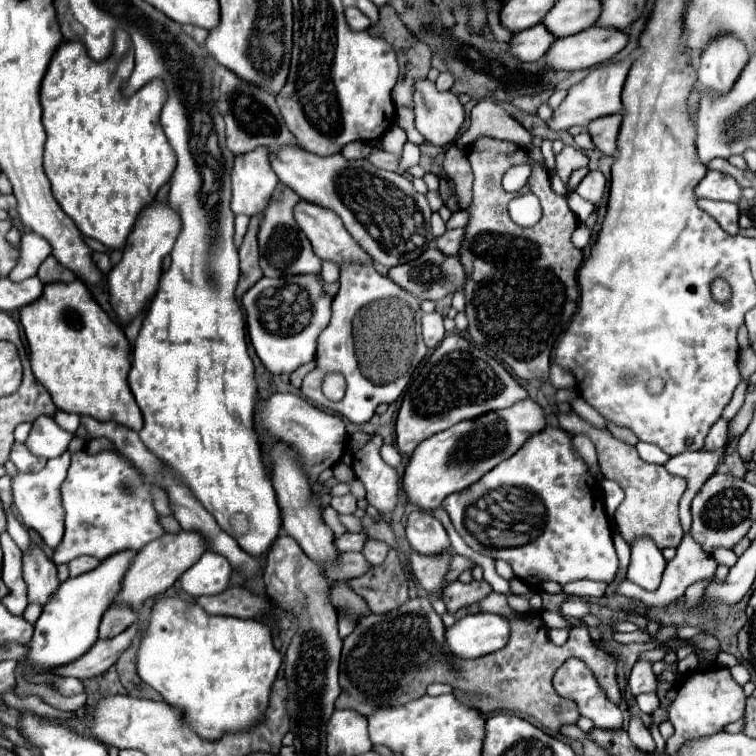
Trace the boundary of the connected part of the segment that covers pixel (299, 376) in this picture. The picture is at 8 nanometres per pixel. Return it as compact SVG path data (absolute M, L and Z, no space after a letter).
M314 361L312 363L306 363L306 365L302 365L302 367L298 367L292 375L290 375L290 383L298 389L300 385L302 385L302 379L306 377L306 373L310 373L314 369Z

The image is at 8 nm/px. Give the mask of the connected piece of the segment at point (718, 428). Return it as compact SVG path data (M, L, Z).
M718 419L708 437L706 437L706 443L704 443L704 449L706 451L716 451L716 449L722 449L726 445L726 431L728 431L728 423L724 419Z

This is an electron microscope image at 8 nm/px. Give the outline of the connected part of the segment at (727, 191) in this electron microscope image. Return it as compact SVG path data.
M708 171L706 177L696 187L698 199L712 199L712 201L738 201L742 187L730 177L722 175L720 171Z

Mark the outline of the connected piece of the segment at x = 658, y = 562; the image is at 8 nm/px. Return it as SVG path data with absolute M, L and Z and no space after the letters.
M636 537L630 545L632 557L628 567L628 579L646 591L656 591L666 567L662 551L650 541L650 537Z

